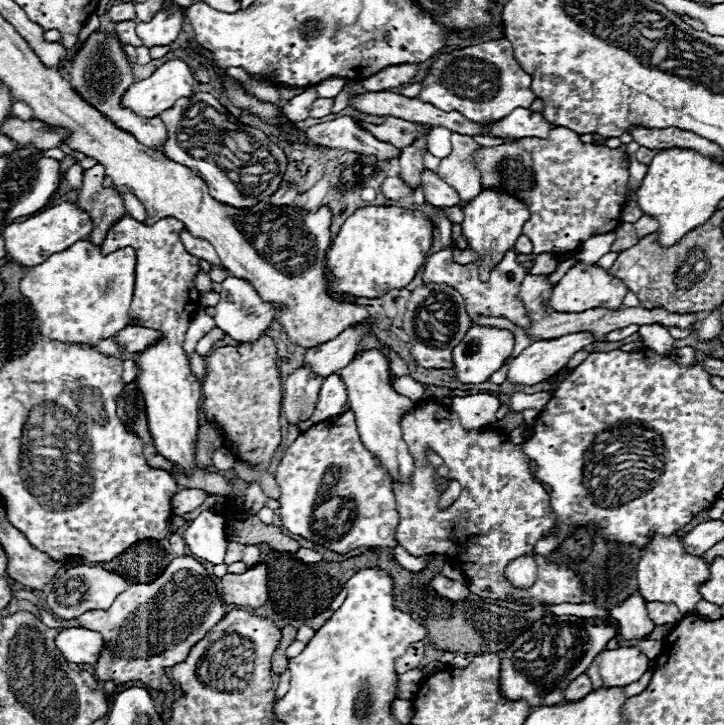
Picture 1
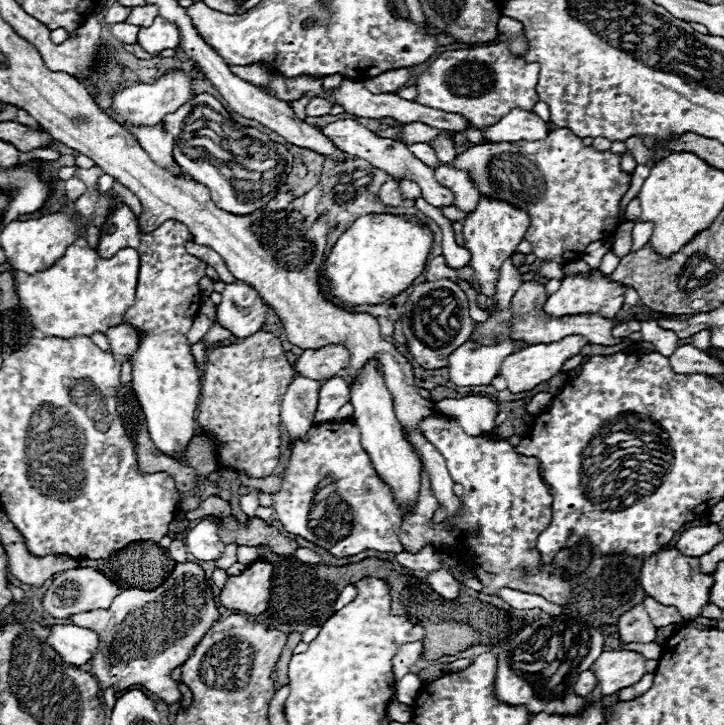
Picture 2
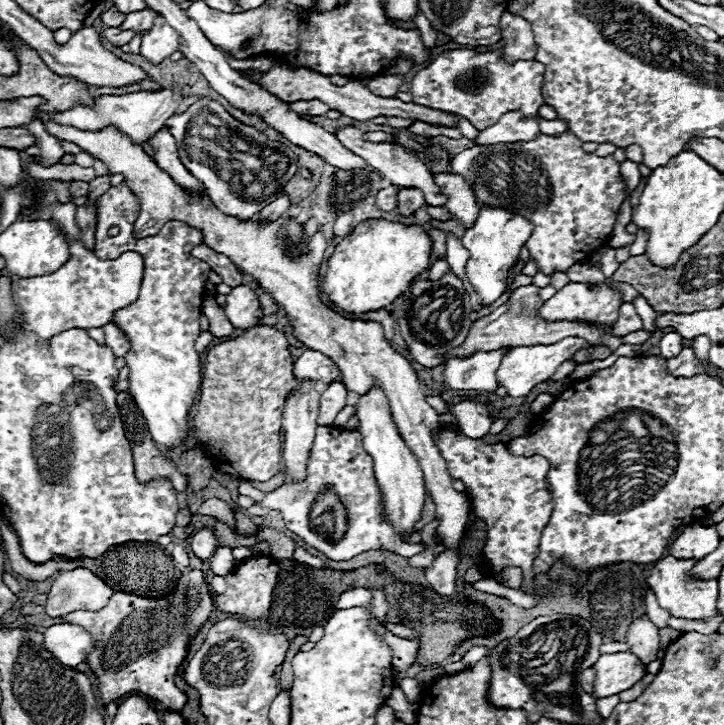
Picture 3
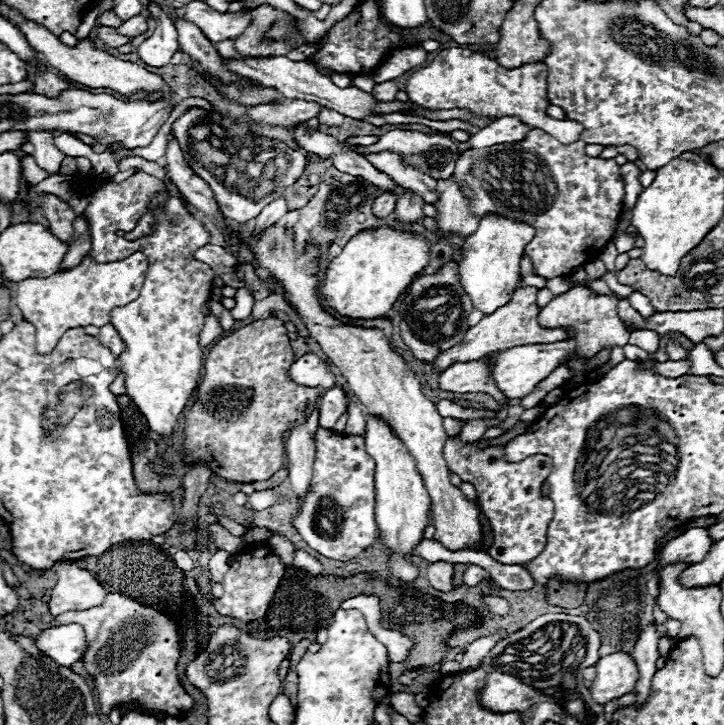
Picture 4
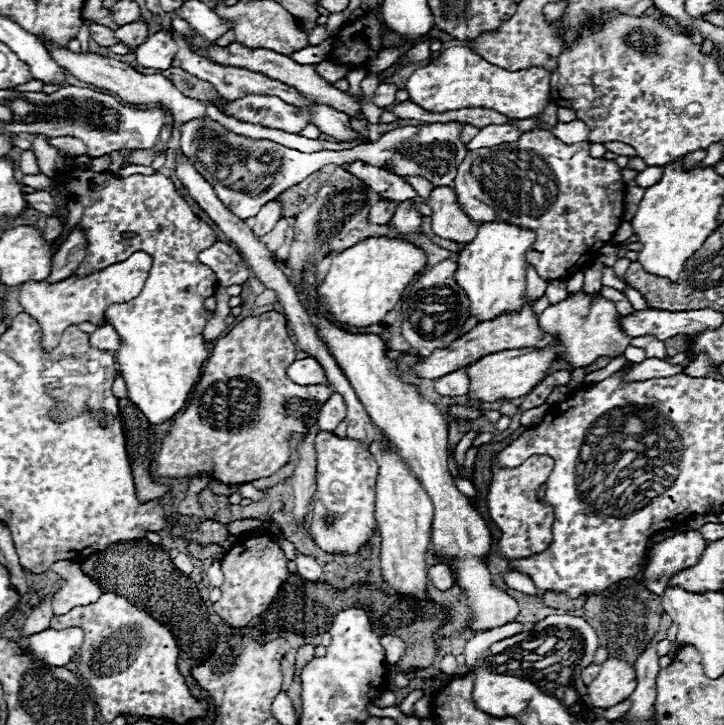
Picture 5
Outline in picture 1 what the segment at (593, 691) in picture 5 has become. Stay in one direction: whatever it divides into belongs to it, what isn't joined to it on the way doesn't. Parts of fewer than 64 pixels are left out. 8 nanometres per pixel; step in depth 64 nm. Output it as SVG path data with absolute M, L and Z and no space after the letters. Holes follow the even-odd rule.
M636 648L604 650L600 654L600 676L606 688L628 686L648 670L648 658Z

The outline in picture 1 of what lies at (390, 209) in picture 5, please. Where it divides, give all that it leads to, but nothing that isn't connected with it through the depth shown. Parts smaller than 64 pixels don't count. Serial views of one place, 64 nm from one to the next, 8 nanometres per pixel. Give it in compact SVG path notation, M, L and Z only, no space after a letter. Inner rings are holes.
M394 176L394 178L386 178L384 184L382 184L382 194L388 198L388 200L400 200L408 194L412 194L412 190L402 182L400 176Z

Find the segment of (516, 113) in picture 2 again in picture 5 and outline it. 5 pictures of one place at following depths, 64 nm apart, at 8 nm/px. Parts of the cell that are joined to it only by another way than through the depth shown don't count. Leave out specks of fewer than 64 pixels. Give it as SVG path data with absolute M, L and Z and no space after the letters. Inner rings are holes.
M490 124L484 126L468 144L468 150L478 150L478 148L490 148L496 144L504 144L504 142L514 142L522 136L520 130L516 130L510 124Z

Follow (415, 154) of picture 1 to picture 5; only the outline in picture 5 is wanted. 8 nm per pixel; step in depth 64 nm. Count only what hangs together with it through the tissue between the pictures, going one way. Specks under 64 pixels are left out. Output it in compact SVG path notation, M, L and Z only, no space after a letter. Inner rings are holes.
M400 202L400 206L396 208L394 216L392 216L392 224L400 234L418 234L420 232L420 222L422 222L422 214L414 212L410 206L414 202Z

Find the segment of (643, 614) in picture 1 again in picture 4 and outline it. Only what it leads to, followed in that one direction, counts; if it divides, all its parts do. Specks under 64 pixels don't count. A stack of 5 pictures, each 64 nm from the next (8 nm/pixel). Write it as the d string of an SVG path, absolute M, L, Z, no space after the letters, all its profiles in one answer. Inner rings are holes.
M646 628L642 630L640 634L640 640L636 642L636 648L632 652L632 658L638 666L638 672L640 672L640 680L636 682L636 702L634 706L642 706L648 702L648 696L650 696L650 686L652 686L652 678L656 674L656 660L660 658L658 654L658 632L654 628Z

